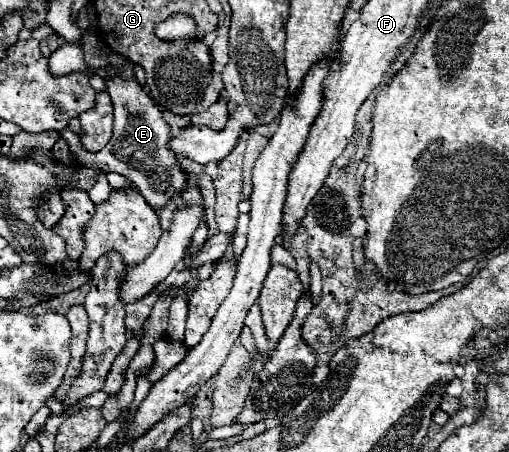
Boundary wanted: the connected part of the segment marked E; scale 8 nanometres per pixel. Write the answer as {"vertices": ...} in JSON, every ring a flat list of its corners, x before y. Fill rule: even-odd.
{"vertices":[[99,44,99,50,107,56,109,78,105,78,105,84,115,106,113,136,101,152,91,154,81,146,79,136,68,127,63,129,60,135,67,141,72,156,80,165,91,166,95,170,99,168,105,172,119,172,127,176,143,194,143,198,159,212,179,192,179,188,185,186,185,172,179,168,177,156,167,150,171,130,163,120,163,114,157,104,149,100,149,94,135,80,135,64,125,56,119,56,105,44]]}

